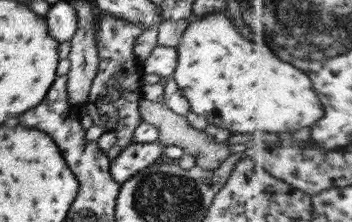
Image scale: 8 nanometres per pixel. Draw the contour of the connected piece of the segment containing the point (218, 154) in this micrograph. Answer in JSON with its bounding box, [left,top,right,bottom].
[138,98,230,169]

